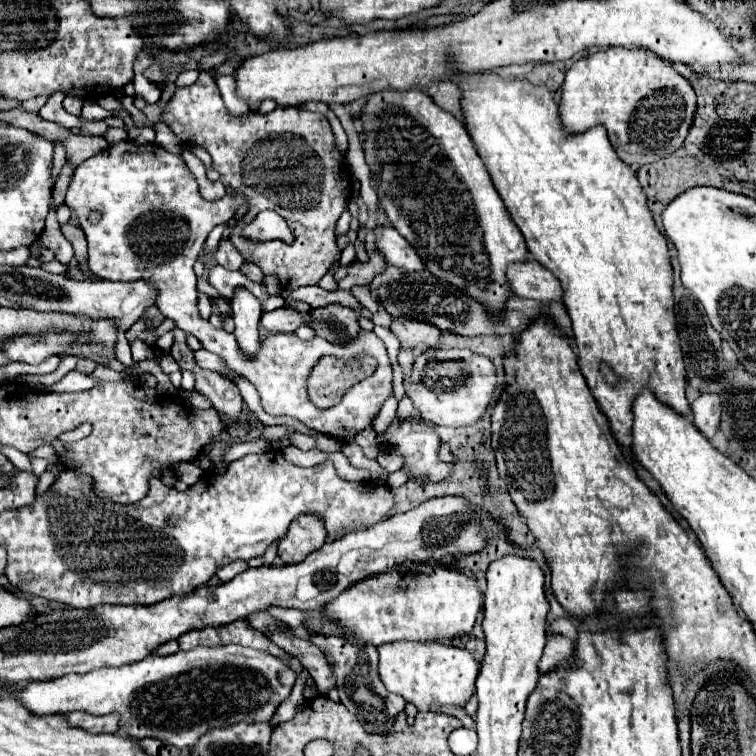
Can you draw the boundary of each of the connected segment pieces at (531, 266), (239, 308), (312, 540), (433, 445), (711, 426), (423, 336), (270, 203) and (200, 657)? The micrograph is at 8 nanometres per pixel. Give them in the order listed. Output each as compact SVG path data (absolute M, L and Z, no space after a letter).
M533 258L509 264L507 284L515 296L539 302L559 302L563 296L559 280Z
M239 290L237 296L231 300L233 320L235 320L235 338L239 342L239 350L243 356L253 358L259 352L261 332L259 332L259 318L261 318L261 302L249 292Z
M301 514L289 526L285 540L279 544L279 558L285 564L295 564L319 550L327 542L323 518L315 514Z
M409 418L403 424L397 420L385 432L385 442L405 456L405 468L413 478L427 478L427 482L441 482L449 476L451 464L439 460L439 438L431 424Z
M701 394L693 404L693 424L695 428L707 436L707 440L713 438L713 434L719 428L719 416L721 416L721 398L715 394Z
M393 320L391 330L399 338L401 346L409 350L413 348L427 350L433 344L437 344L439 336L443 334L437 328L431 328L431 324L419 324L417 320Z
M201 72L195 84L175 90L173 98L163 108L161 120L165 120L171 126L171 130L181 142L203 146L211 154L213 168L221 174L223 186L231 186L241 196L245 196L251 210L275 210L279 216L287 220L293 232L291 244L249 244L241 238L241 224L231 228L231 242L241 252L241 256L257 264L265 276L279 278L283 290L295 290L301 286L317 284L321 276L327 274L331 264L341 258L341 248L335 242L335 224L351 198L351 174L345 162L345 154L337 148L331 124L323 114L287 106L277 106L269 114L259 114L259 106L253 106L249 114L233 116L221 100L215 78L211 78L207 72Z
M237 644L227 646L199 646L189 652L179 650L171 656L157 656L151 654L141 662L119 666L119 668L99 668L89 674L71 674L55 680L45 682L31 682L25 688L19 688L15 698L19 698L33 714L45 716L45 714L69 714L75 710L91 712L97 716L119 712L119 732L131 738L159 738L165 740L181 750L189 748L203 732L209 728L221 728L237 722L269 722L275 714L277 706L289 698L293 684L297 680L297 674L293 668L283 666L283 662L267 652L245 648Z

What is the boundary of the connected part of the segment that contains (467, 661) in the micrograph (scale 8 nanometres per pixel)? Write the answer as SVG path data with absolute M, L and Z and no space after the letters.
M395 642L377 646L379 652L379 678L389 692L415 704L419 710L429 710L433 704L465 706L473 694L473 684L479 674L479 664L465 648L437 642Z

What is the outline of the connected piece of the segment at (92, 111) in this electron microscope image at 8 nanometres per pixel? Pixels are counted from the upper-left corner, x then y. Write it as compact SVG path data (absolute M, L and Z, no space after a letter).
M85 102L80 117L88 121L99 121L112 117L113 114L113 111L106 111L98 103Z

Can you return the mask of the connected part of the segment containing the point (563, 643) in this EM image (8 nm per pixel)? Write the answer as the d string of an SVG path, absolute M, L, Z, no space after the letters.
M551 634L547 636L547 644L543 650L543 656L539 660L539 670L549 672L555 670L557 666L569 662L573 658L573 640L561 636L561 634Z

